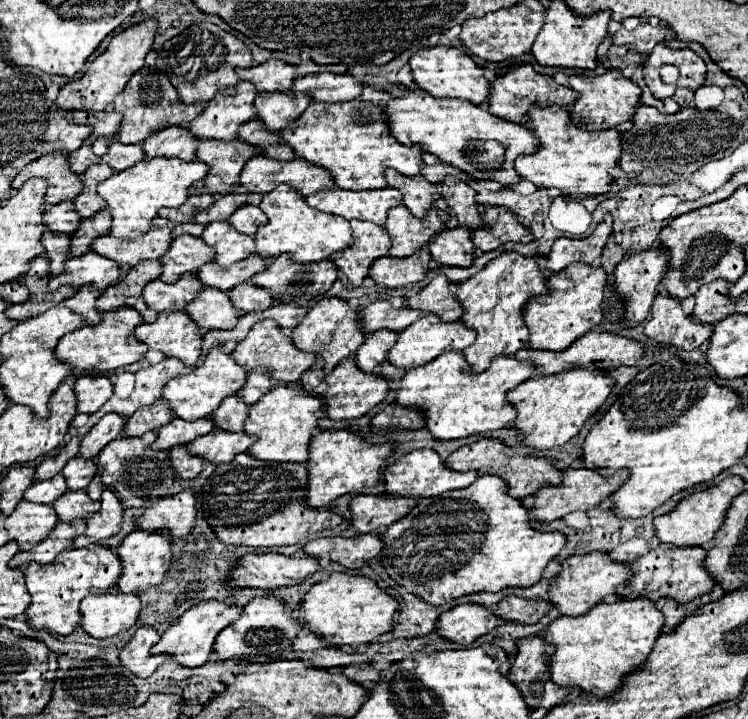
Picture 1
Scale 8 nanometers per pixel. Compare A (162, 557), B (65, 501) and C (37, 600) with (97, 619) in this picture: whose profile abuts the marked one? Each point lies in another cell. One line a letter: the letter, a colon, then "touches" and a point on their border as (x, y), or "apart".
A: touches (126, 593)
B: apart
C: touches (86, 597)

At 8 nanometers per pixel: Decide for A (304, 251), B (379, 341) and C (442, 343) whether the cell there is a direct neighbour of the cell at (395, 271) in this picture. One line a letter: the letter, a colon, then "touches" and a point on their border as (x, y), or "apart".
A: apart
B: apart
C: apart

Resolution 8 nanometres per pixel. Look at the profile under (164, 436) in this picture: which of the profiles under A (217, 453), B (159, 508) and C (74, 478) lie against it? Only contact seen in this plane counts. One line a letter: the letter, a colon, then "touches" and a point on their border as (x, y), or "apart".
A: touches (200, 436)
B: apart
C: apart

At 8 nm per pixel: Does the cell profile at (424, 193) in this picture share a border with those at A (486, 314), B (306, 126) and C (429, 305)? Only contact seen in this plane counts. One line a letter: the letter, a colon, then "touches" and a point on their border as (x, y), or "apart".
A: apart
B: touches (396, 172)
C: apart

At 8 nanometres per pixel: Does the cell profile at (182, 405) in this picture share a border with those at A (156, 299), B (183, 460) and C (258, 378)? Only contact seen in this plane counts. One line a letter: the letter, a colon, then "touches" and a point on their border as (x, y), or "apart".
A: apart
B: apart
C: touches (243, 382)

